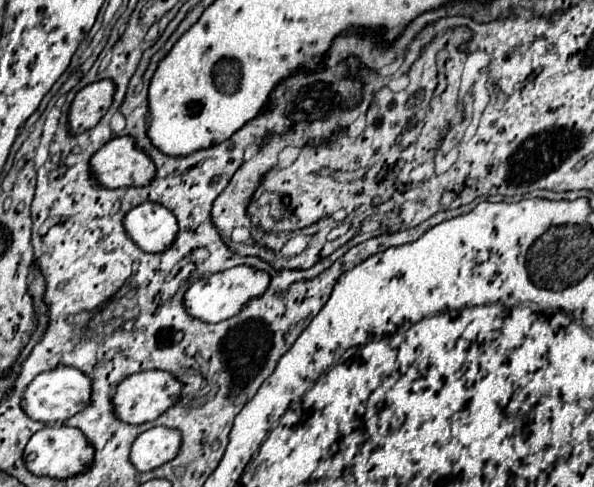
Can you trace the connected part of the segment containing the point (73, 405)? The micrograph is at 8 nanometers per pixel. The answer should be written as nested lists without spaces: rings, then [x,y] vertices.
[[[58,366],[48,372],[38,374],[26,386],[20,406],[32,420],[38,420],[44,424],[56,424],[56,422],[64,422],[70,416],[74,416],[88,402],[90,402],[90,380],[86,378],[86,374],[70,366]]]

